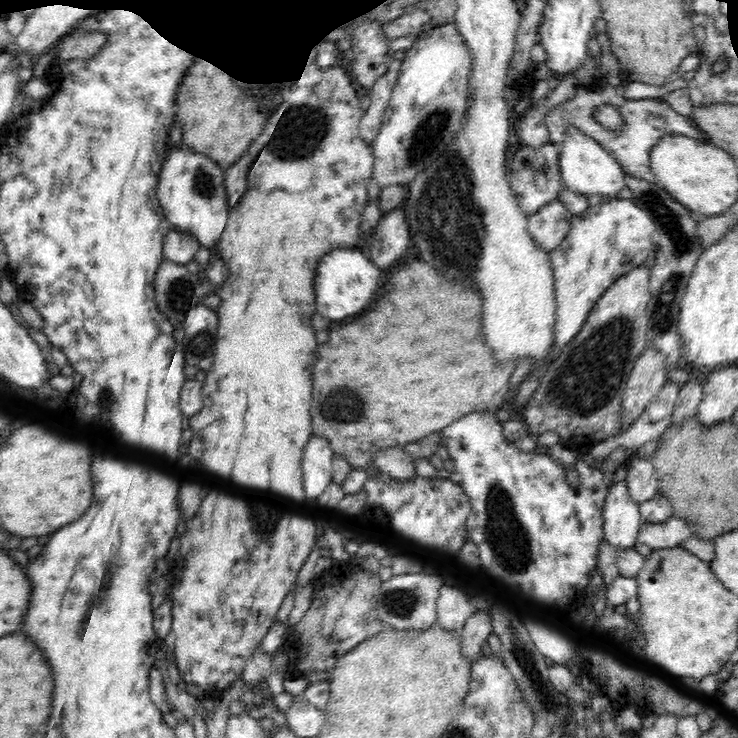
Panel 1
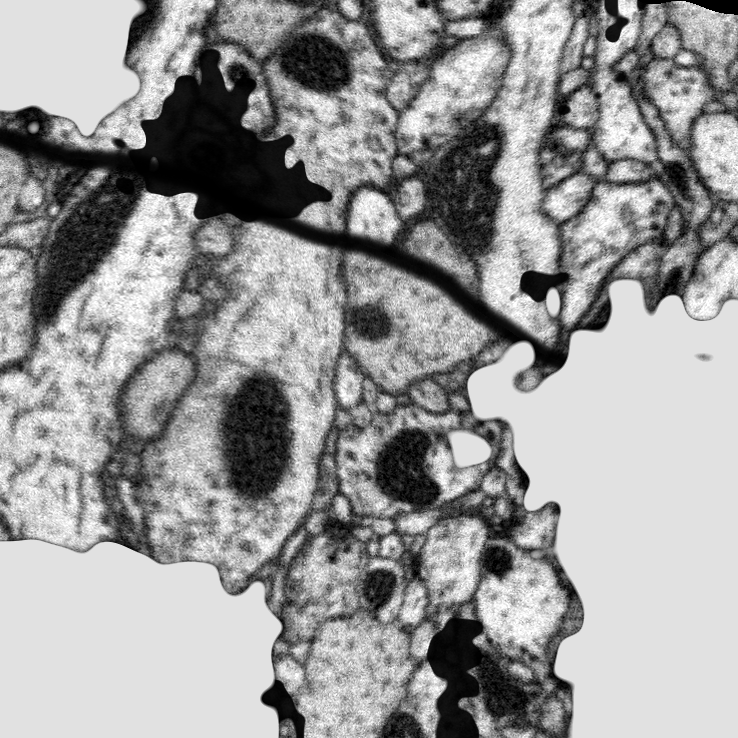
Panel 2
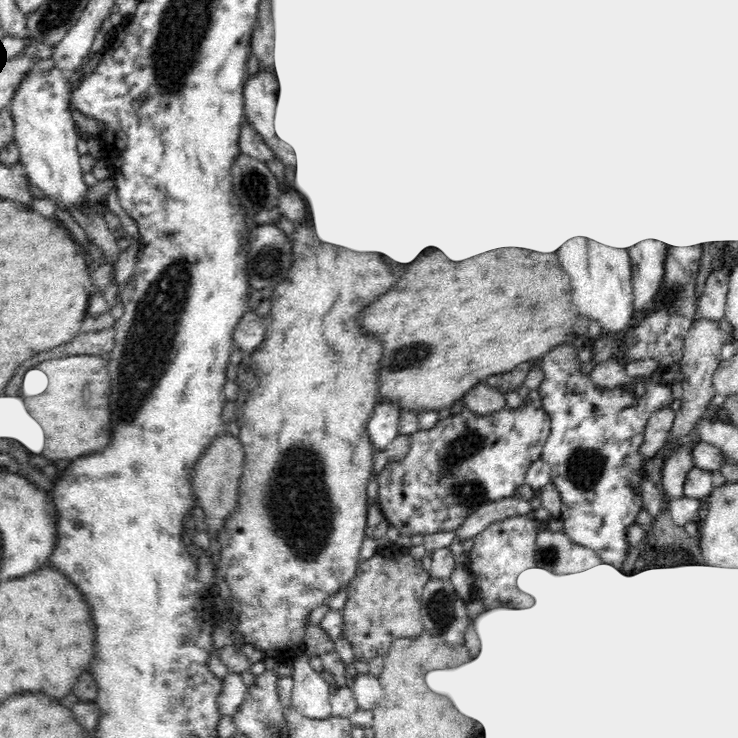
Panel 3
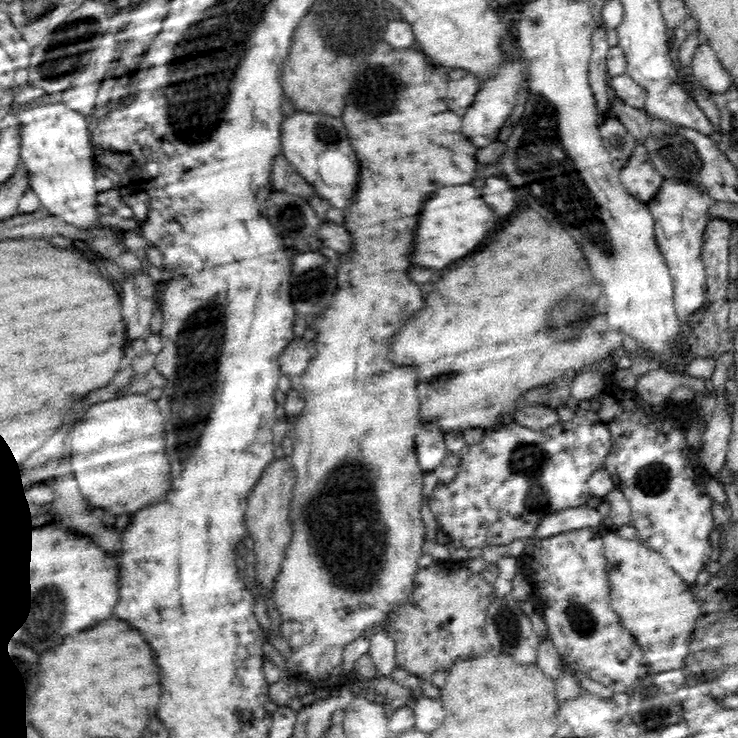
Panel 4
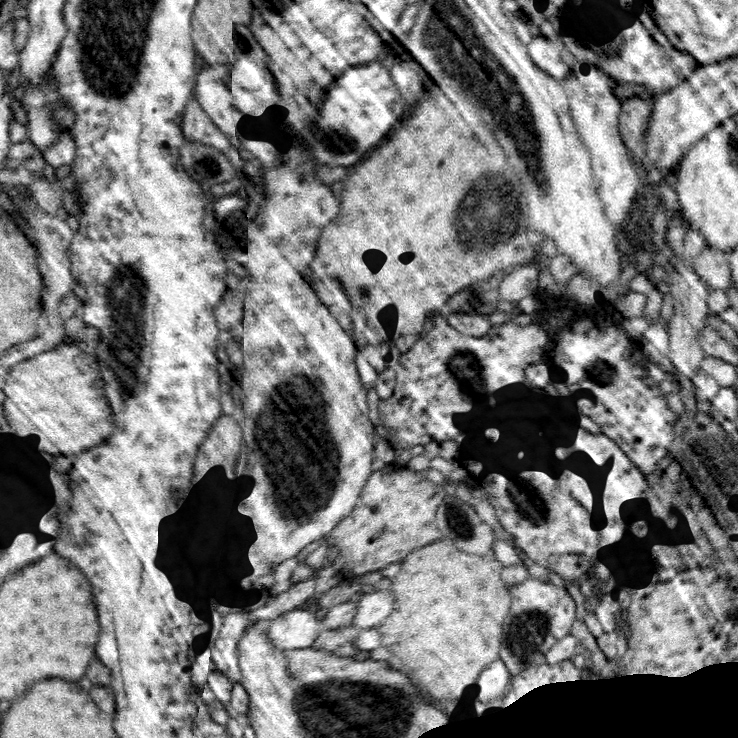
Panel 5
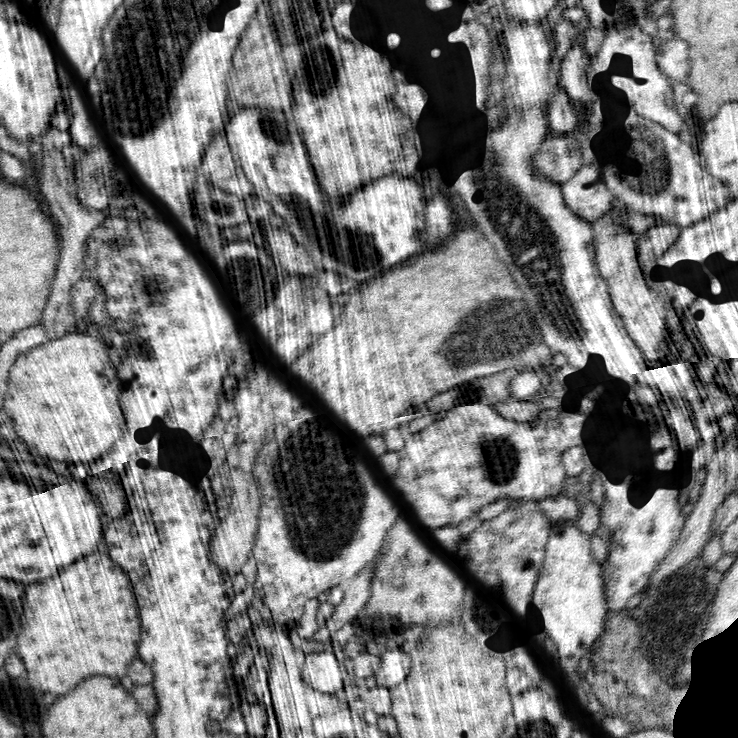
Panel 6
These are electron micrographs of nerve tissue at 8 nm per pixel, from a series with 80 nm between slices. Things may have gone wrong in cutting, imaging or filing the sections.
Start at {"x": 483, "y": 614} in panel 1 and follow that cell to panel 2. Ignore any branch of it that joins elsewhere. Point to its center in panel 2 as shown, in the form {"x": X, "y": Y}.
{"x": 423, "y": 640}

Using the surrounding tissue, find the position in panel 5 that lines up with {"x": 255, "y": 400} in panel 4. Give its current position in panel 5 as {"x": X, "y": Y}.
{"x": 196, "y": 353}

